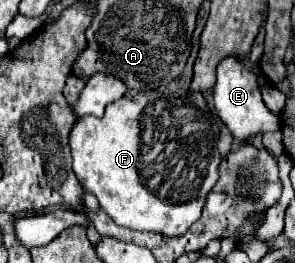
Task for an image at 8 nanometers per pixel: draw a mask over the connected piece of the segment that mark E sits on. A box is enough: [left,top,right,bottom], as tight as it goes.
[215,57,279,143]

